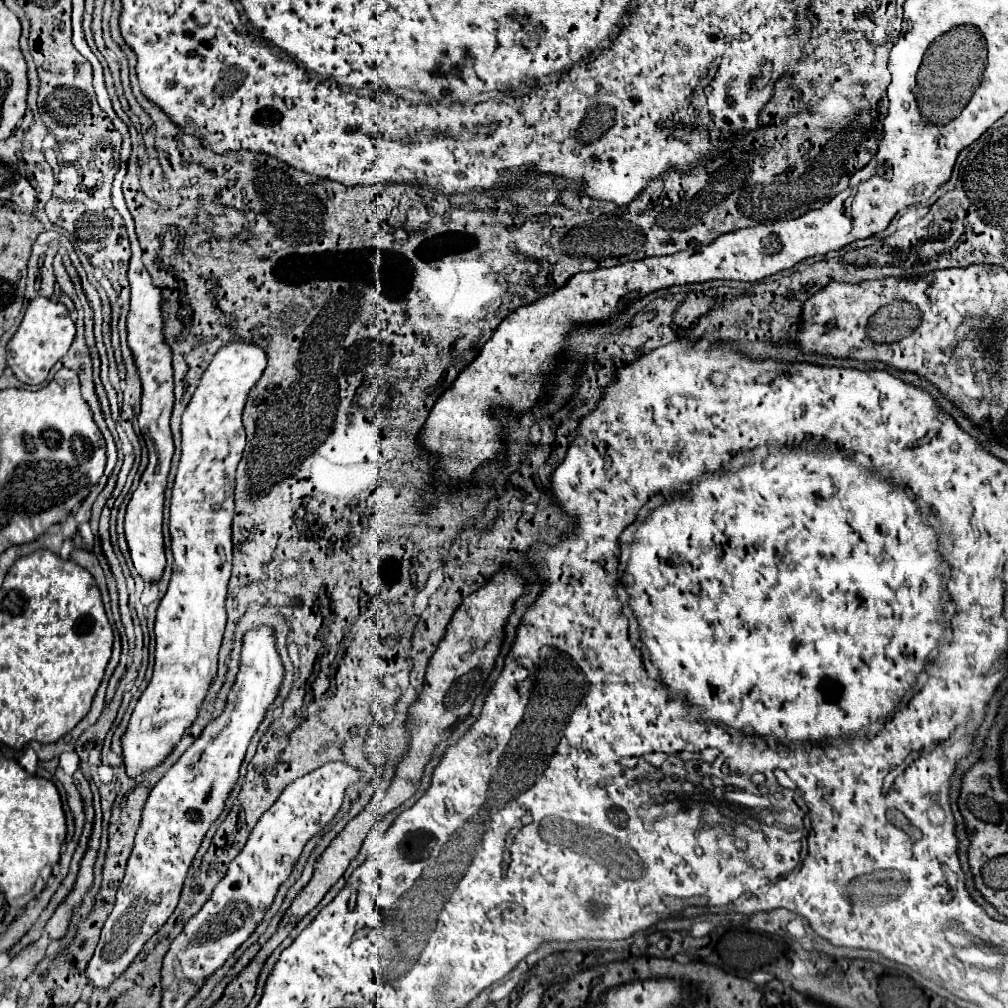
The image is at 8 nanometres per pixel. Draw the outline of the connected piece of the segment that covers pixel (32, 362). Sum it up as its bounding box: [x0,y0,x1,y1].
[6,298,76,384]

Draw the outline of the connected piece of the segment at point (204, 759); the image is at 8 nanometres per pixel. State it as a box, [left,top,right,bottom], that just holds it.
[86,628,284,988]

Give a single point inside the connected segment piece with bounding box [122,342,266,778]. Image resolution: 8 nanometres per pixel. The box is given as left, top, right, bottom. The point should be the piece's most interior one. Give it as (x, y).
(190, 623)

